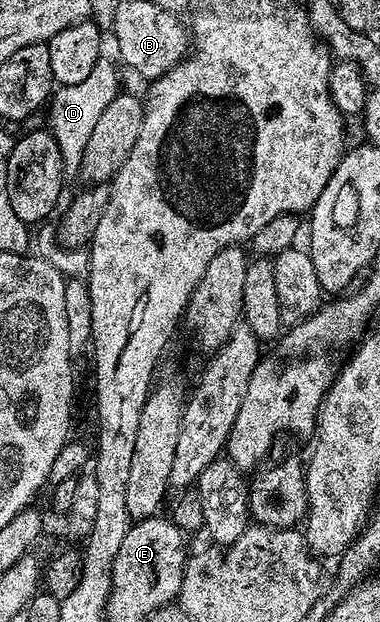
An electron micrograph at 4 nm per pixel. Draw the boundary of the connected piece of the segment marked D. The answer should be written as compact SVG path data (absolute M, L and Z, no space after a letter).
M109 58L95 62L91 75L84 82L75 82L75 86L60 85L47 101L47 113L49 112L47 131L55 138L55 142L59 146L61 171L66 181L73 179L76 181L80 177L87 141L91 139L91 133L94 132L95 125L99 123L99 117L103 115L103 110L107 110L108 104L111 103L111 98L119 95L119 87L117 88L118 65L114 64L109 61Z

